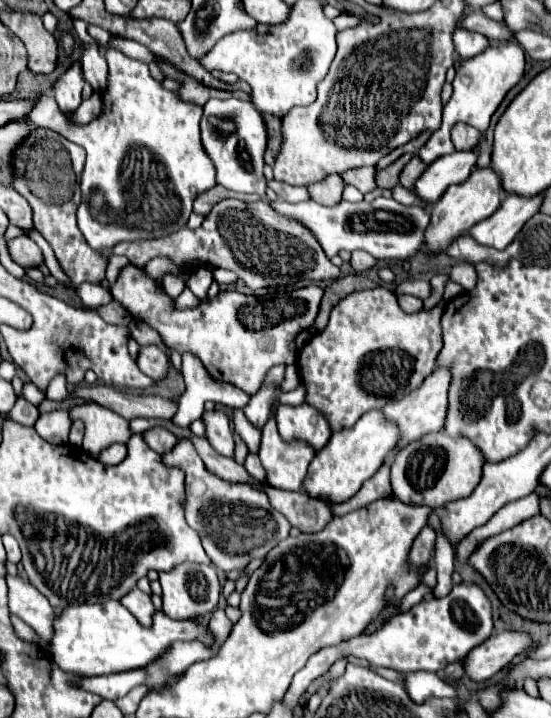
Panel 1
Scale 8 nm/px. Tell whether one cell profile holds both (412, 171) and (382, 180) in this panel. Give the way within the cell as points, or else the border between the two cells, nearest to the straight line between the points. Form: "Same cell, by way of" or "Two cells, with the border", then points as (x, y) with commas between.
Two cells, with the border (401, 185), (400, 180), (402, 172), (404, 171), (406, 164), (409, 164), (410, 160), (412, 160), (413, 155)

